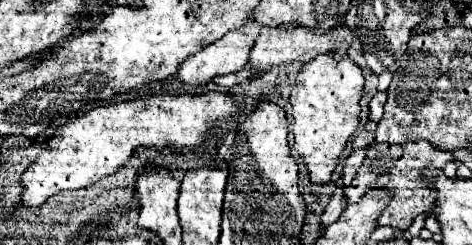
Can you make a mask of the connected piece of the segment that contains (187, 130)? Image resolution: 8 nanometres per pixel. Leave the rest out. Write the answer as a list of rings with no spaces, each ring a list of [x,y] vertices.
[[[221,92],[197,96],[149,95],[143,100],[99,106],[59,126],[49,138],[43,154],[23,174],[23,204],[39,206],[49,196],[61,190],[87,188],[97,180],[115,174],[137,148],[167,148],[167,146],[199,146],[219,120],[239,116],[239,104]]]

